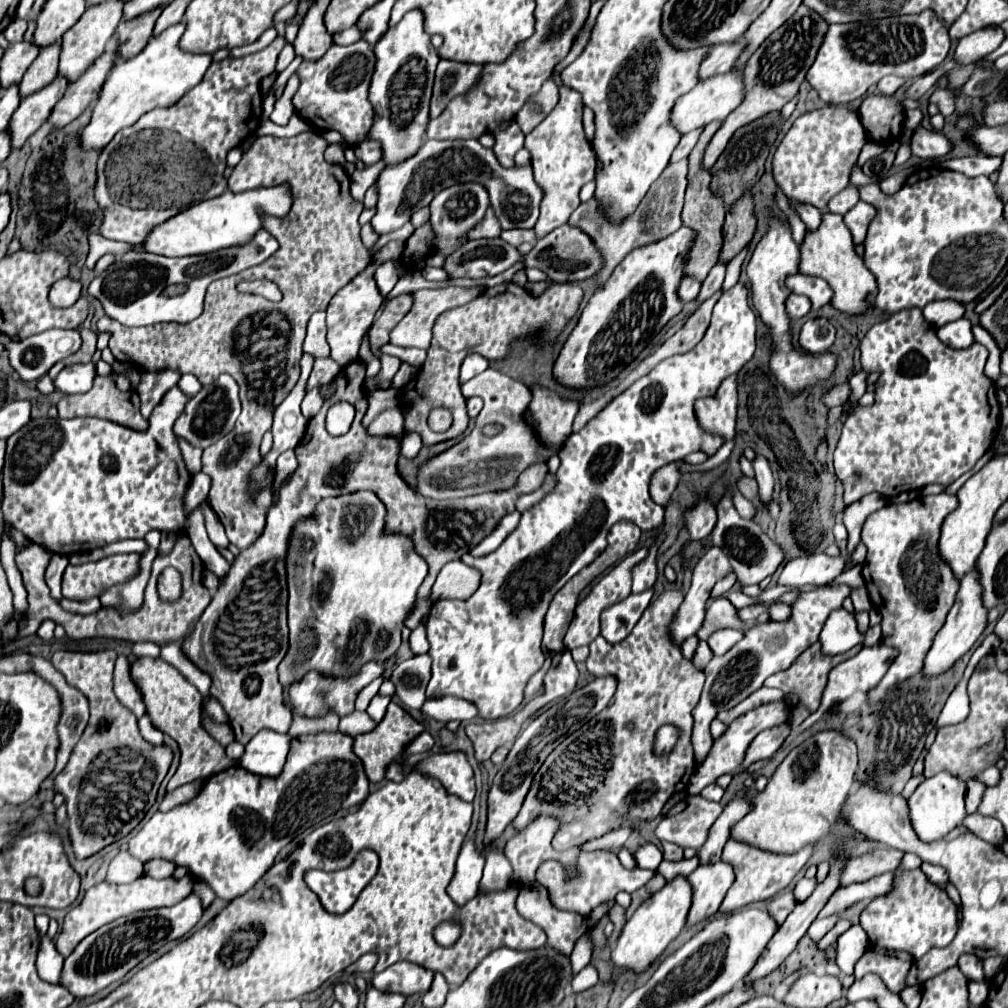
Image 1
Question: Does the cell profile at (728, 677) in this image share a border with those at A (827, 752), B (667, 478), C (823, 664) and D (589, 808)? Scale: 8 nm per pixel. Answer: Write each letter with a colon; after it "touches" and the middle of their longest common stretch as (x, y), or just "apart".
A: apart
B: apart
C: touches (791, 664)
D: touches (692, 745)

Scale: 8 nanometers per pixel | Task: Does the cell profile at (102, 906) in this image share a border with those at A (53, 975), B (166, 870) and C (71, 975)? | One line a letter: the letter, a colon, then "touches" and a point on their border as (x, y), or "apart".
A: touches (58, 950)
B: touches (157, 878)
C: touches (125, 916)

